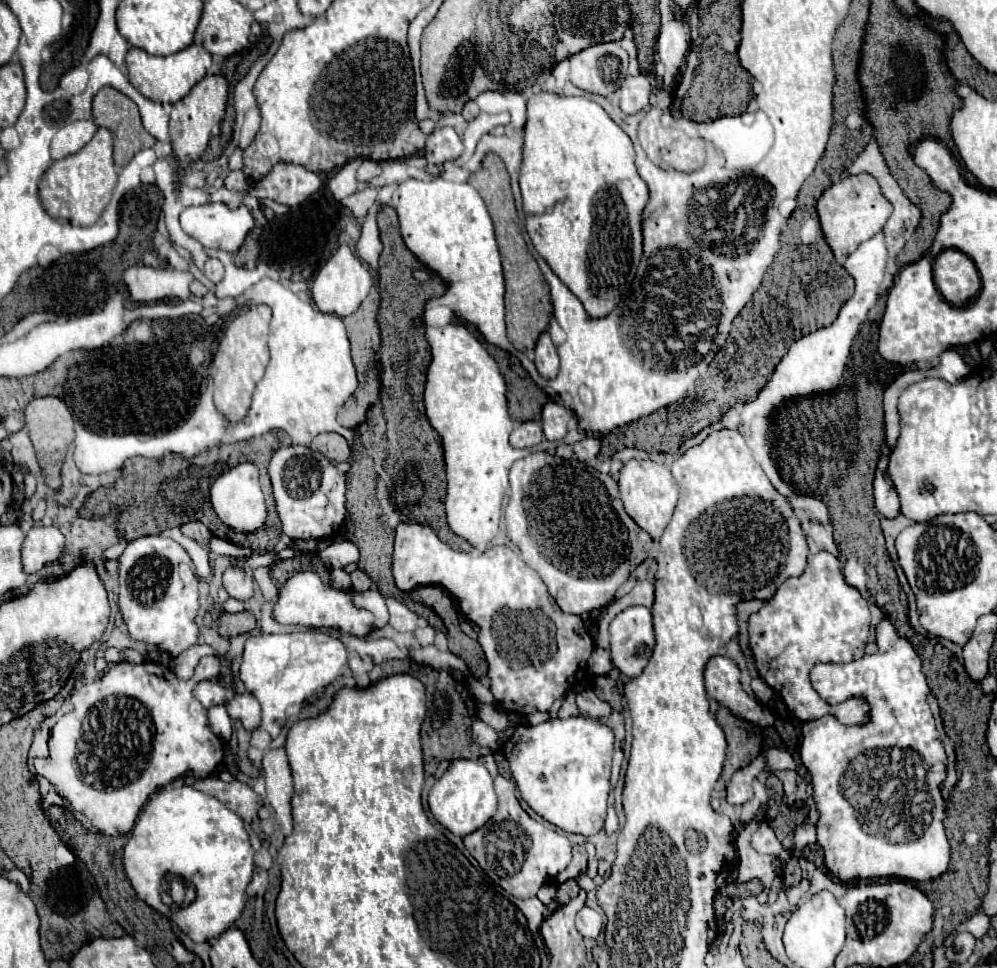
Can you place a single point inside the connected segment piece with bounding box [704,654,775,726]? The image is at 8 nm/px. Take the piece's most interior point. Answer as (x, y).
(722, 678)

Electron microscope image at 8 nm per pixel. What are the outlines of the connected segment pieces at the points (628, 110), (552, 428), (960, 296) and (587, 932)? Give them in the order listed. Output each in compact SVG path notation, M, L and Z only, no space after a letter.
M628 76L622 80L620 88L620 108L624 114L636 114L648 106L652 86L646 76Z
M550 402L544 406L542 410L542 428L544 428L544 436L550 442L558 442L566 436L566 426L570 420L572 412L568 408L564 408L562 404Z
M944 250L936 256L934 278L950 304L966 304L980 292L980 276L974 262L960 250Z
M584 906L584 908L576 914L576 928L578 928L578 932L580 932L584 938L596 938L596 936L600 934L600 930L604 928L602 916L600 916L596 910Z

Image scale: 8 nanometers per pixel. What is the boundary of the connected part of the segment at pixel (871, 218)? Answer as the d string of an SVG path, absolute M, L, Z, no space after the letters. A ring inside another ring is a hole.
M858 174L858 176L844 178L838 184L832 184L818 198L816 210L820 216L824 238L832 248L834 256L840 260L842 256L852 254L862 242L870 240L874 234L878 234L884 228L888 216L892 214L892 204L884 200L880 186L876 184L876 180L872 180L872 176Z

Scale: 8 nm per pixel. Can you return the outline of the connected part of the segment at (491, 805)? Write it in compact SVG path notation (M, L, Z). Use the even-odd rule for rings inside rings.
M452 760L448 770L436 780L428 794L428 806L432 816L448 828L452 834L464 838L466 834L472 834L476 828L484 826L496 812L496 792L492 786L492 776L486 770L484 764L476 760Z

